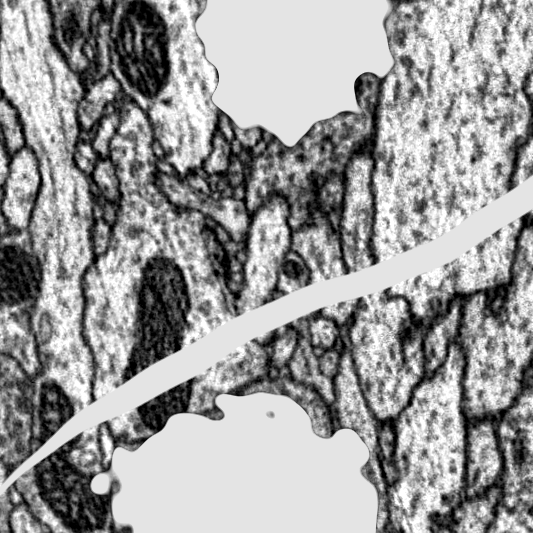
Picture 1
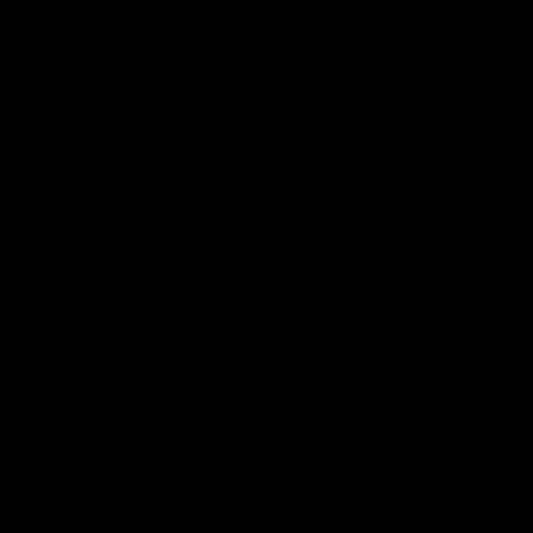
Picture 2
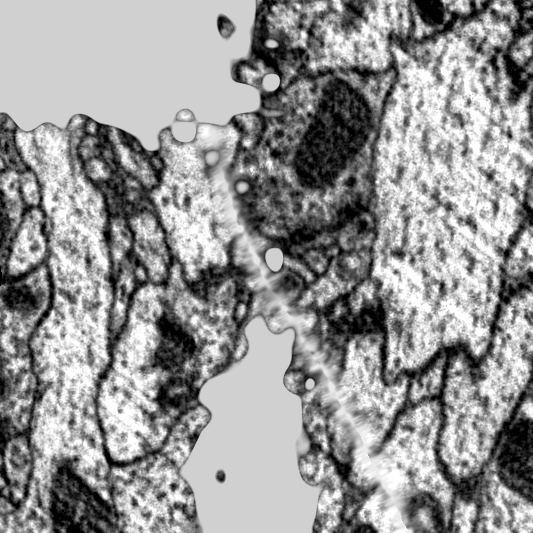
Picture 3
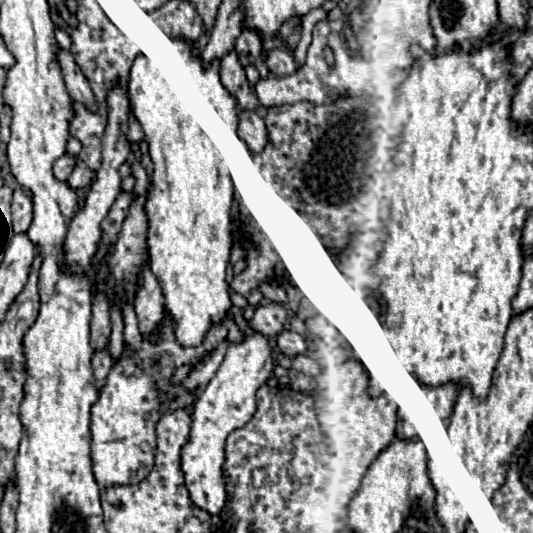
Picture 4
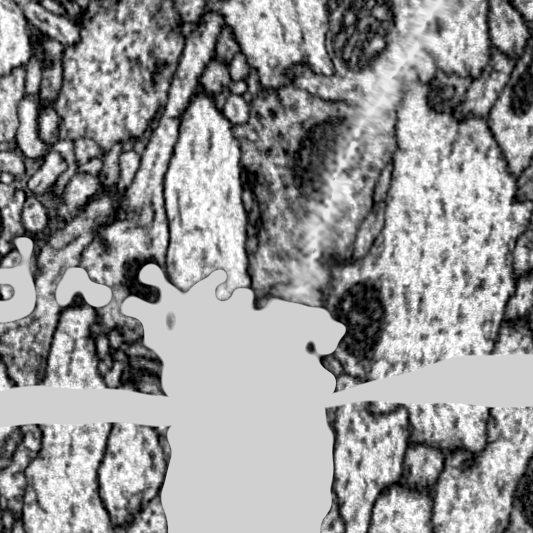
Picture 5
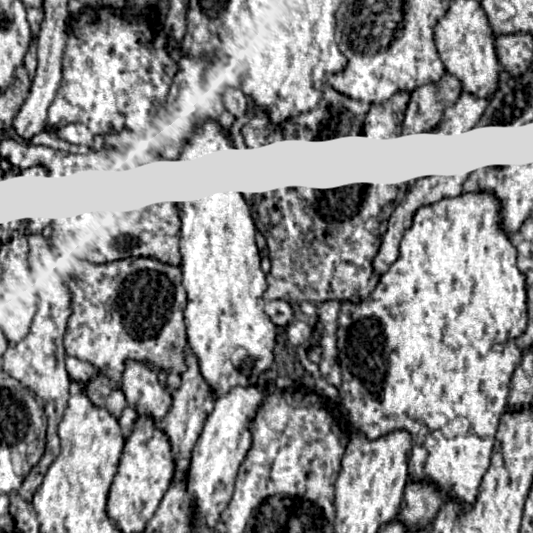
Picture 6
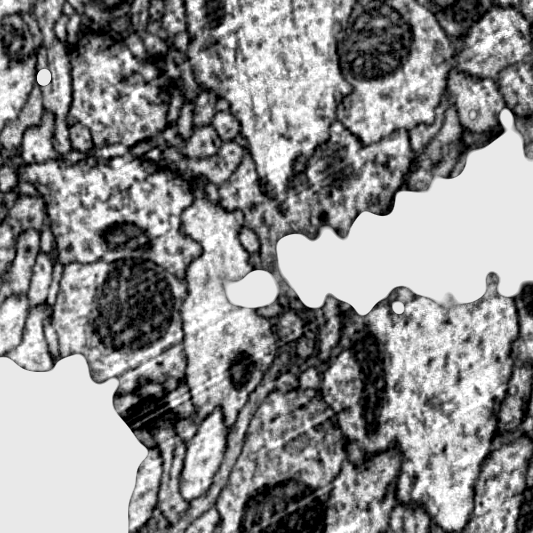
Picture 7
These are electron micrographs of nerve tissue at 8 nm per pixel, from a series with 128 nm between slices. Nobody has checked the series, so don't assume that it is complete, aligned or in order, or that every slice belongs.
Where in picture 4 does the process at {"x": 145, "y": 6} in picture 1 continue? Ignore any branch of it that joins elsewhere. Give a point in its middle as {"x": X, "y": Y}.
{"x": 191, "y": 199}

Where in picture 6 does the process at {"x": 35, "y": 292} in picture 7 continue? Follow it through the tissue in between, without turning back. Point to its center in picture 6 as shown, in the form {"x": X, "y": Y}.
{"x": 43, "y": 259}

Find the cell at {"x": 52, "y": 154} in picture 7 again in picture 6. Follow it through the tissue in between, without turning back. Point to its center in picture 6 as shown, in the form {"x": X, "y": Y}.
{"x": 31, "y": 120}

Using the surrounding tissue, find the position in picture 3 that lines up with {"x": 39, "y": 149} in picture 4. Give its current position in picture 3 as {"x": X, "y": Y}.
{"x": 51, "y": 139}

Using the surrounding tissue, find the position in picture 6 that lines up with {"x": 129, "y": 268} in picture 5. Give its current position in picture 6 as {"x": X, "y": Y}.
{"x": 138, "y": 282}

